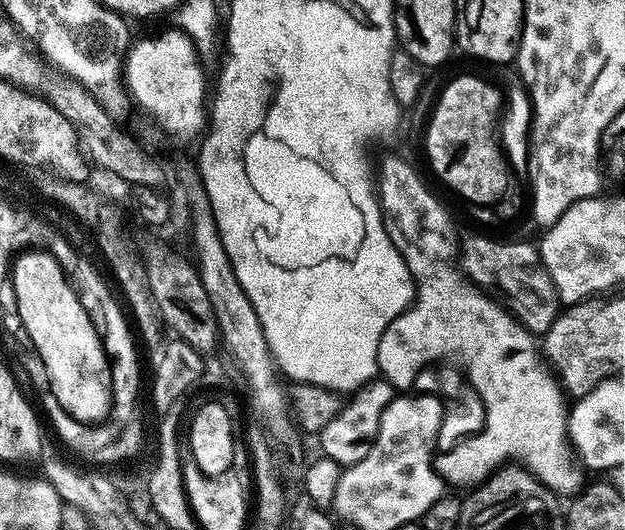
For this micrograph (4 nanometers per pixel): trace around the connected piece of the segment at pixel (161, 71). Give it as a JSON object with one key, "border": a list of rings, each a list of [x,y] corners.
{"border":[[[181,30],[173,31],[150,36],[131,47],[128,53],[128,92],[168,135],[178,140],[190,140],[208,124],[206,76],[202,73],[202,64],[198,61],[200,53],[194,43]]]}

